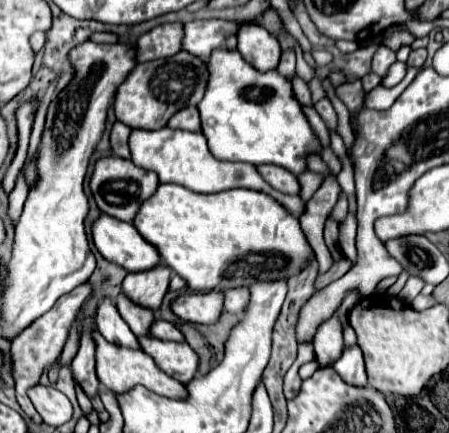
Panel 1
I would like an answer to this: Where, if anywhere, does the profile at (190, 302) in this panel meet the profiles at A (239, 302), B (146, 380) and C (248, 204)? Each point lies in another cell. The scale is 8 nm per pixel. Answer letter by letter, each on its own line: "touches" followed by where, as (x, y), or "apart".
A: touches (222, 300)
B: apart
C: touches (204, 291)

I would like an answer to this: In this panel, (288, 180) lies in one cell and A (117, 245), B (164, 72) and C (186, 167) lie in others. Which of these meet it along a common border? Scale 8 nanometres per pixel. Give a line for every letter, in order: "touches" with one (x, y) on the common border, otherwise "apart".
A: apart
B: apart
C: touches (270, 185)

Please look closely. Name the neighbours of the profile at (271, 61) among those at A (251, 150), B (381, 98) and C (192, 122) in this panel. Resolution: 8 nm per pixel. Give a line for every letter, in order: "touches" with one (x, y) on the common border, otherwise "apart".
A: touches (251, 64)
B: apart
C: apart

